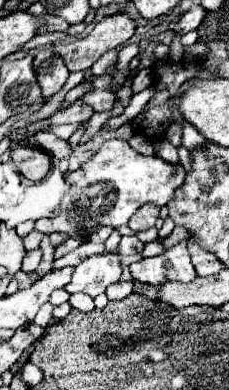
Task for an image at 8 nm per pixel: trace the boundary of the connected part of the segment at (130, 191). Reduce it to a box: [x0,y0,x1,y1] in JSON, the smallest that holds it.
[35,141,185,237]

